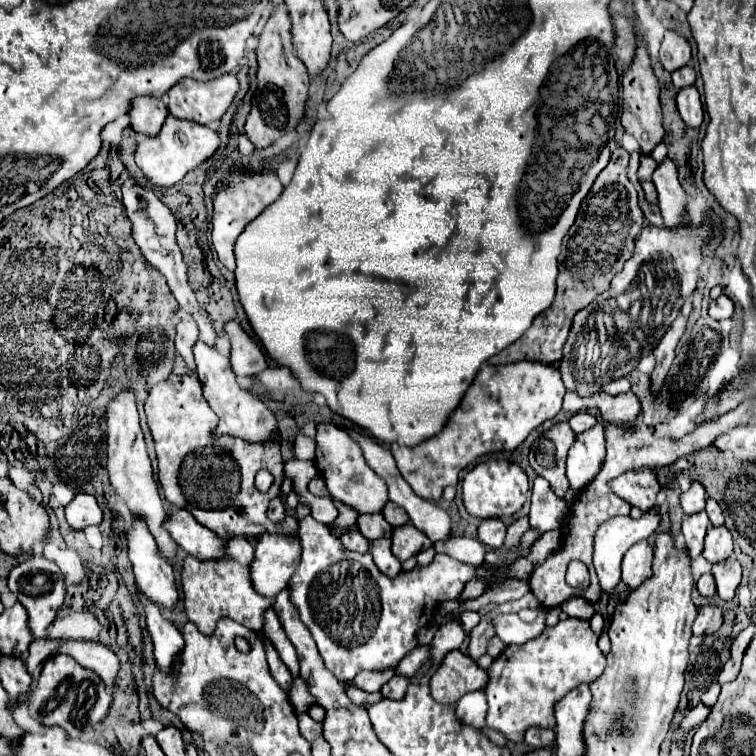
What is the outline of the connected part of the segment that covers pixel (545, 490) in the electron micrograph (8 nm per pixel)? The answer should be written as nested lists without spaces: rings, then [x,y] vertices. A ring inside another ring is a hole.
[[[536,478],[532,484],[532,504],[530,504],[530,524],[532,530],[526,532],[524,544],[532,544],[540,534],[548,530],[560,530],[560,522],[566,512],[566,502],[560,500],[552,490],[550,484],[544,478]]]

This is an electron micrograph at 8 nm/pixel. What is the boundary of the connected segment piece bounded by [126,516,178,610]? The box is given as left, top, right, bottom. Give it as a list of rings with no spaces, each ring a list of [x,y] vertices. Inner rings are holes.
[[[136,516],[130,524],[126,540],[140,592],[156,606],[172,610],[178,602],[178,588],[172,566],[158,556],[152,534]]]

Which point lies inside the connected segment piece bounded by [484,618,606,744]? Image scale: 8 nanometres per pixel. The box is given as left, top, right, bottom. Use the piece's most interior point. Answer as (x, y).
(526, 681)

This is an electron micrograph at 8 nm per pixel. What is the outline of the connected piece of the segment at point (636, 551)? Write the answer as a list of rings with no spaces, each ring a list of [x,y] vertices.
[[[646,540],[634,544],[622,560],[622,582],[632,590],[646,582],[652,576],[652,558],[654,550]]]

